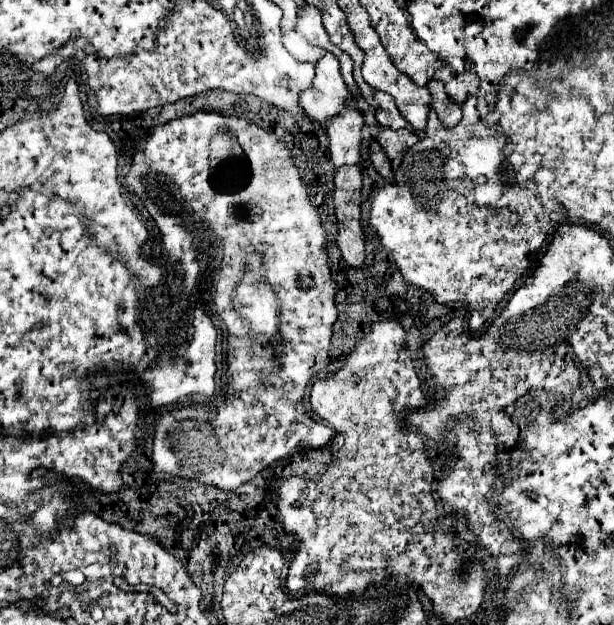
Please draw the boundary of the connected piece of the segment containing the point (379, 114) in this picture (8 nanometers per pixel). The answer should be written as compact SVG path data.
M373 92L373 98L377 102L377 110L375 110L375 118L381 126L389 126L393 130L401 130L401 128L407 128L407 130L413 130L411 124L399 114L393 98L389 94L381 94L381 92Z

